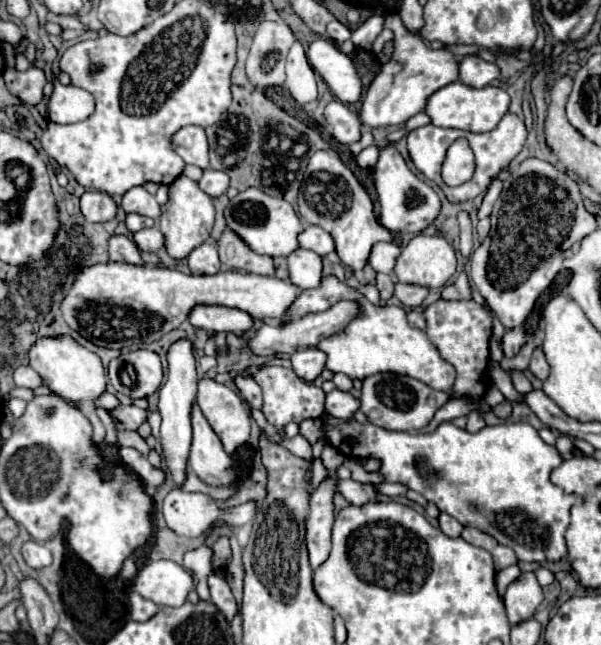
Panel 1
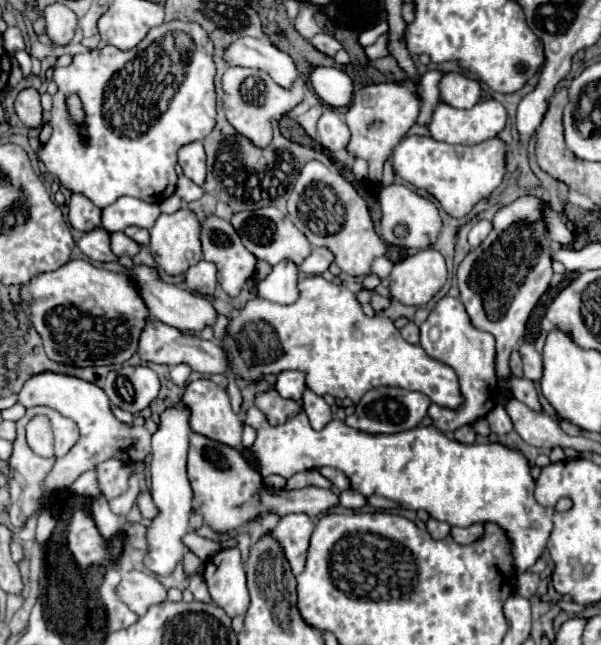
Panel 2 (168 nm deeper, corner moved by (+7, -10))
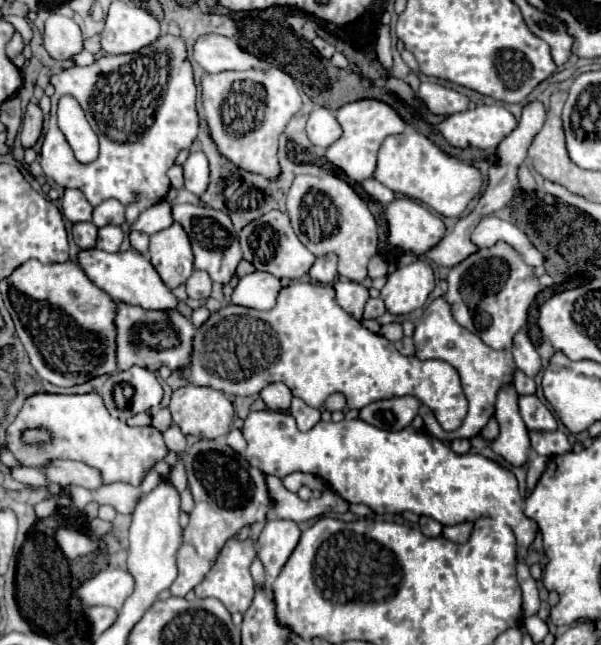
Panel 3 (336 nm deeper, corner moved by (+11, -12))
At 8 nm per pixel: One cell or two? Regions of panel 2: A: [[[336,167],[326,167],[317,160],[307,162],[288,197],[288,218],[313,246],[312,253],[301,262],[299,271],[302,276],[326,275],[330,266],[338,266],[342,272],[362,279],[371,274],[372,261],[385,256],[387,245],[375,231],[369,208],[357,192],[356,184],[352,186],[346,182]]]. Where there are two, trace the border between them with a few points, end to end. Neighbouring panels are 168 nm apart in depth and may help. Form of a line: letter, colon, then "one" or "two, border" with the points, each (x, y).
A: two, border (313, 247), (326, 247), (333, 254), (334, 265)

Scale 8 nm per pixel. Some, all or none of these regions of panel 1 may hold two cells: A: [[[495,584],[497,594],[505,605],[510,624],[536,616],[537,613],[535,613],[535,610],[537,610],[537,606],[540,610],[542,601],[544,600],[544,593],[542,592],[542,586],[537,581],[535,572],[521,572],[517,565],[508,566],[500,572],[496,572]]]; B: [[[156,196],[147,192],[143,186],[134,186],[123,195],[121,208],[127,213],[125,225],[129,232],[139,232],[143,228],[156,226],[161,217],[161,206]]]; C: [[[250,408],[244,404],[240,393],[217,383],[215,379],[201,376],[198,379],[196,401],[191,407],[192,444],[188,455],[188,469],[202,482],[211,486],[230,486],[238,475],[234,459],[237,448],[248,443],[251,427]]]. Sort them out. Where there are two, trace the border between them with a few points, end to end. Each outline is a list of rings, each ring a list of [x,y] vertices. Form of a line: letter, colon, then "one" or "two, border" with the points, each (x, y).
A: two, border (521, 572), (507, 586), (502, 598)
B: two, border (127, 214), (135, 212), (147, 215), (156, 222)
C: two, border (196, 401), (212, 431), (218, 437), (220, 444), (232, 456)

